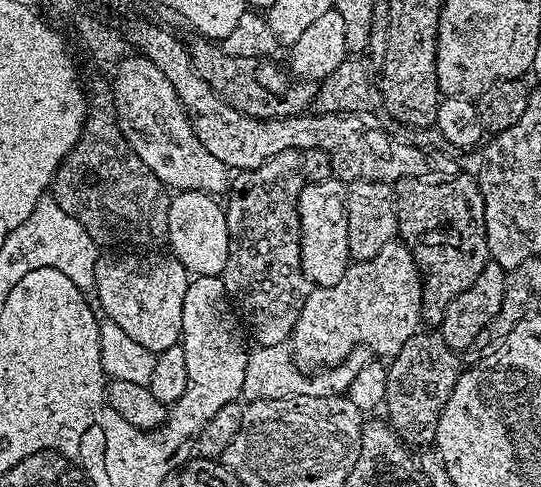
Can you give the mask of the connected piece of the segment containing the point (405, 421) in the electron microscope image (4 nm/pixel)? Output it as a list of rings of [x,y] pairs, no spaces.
[[[420,329],[416,331],[405,345],[401,345],[401,353],[397,353],[389,363],[387,370],[386,400],[385,410],[386,418],[395,429],[395,434],[402,437],[408,444],[427,443],[430,444],[435,437],[435,426],[439,420],[441,409],[445,401],[449,401],[449,393],[453,393],[453,385],[459,380],[461,364],[460,356],[449,345],[445,345],[442,335],[438,330]]]

